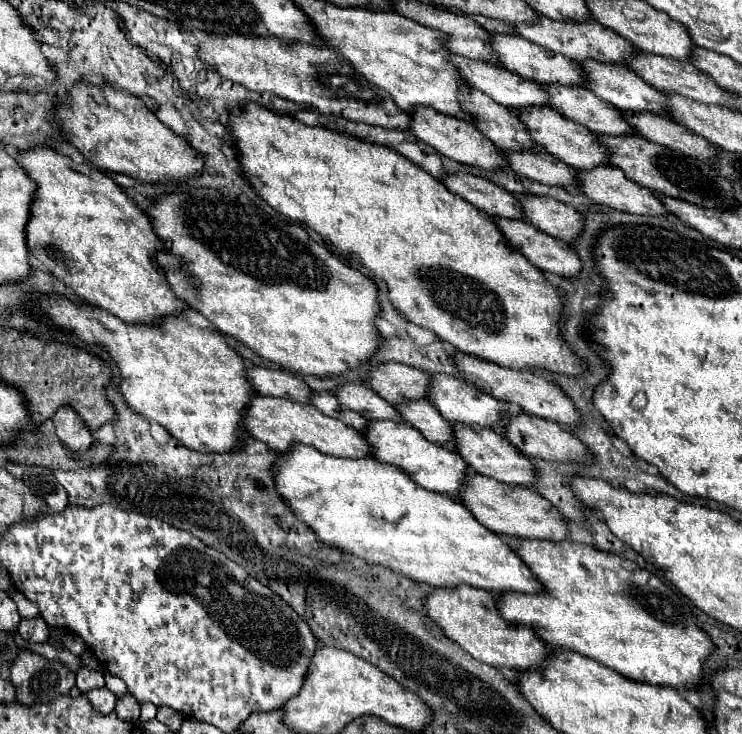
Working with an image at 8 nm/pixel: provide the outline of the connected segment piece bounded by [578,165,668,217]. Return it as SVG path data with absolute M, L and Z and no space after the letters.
M596 167L592 171L580 171L578 175L578 189L580 193L584 193L586 197L590 197L592 201L624 211L624 213L634 213L634 215L652 215L652 217L666 217L668 209L664 207L664 203L660 201L660 197L652 191L648 191L646 187L640 187L638 183L632 183L620 169L616 167Z

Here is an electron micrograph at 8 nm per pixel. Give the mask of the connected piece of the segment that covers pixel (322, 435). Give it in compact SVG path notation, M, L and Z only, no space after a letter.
M256 395L252 399L252 403L248 405L248 409L244 411L244 421L246 421L248 433L254 439L264 441L270 449L274 449L278 453L288 451L292 447L292 443L302 443L302 445L312 445L318 451L322 451L326 455L334 455L334 457L360 459L360 457L372 455L372 447L368 445L368 441L362 433L358 433L354 427L344 425L338 419L326 417L310 403L302 405L302 403L294 403L294 401L280 399L280 397Z

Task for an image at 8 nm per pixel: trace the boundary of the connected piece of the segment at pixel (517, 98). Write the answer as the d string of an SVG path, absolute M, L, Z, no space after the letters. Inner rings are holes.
M462 57L458 69L464 75L464 79L470 83L470 87L484 91L496 103L502 103L512 109L548 105L548 95L544 91L544 85L522 79L520 75L510 73L504 67Z

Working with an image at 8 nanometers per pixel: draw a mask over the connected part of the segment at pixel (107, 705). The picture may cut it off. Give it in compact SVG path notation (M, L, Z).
M102 687L102 689L92 689L86 693L86 697L92 701L94 709L102 715L108 715L114 711L116 703L118 703L118 697L108 689L108 687Z

